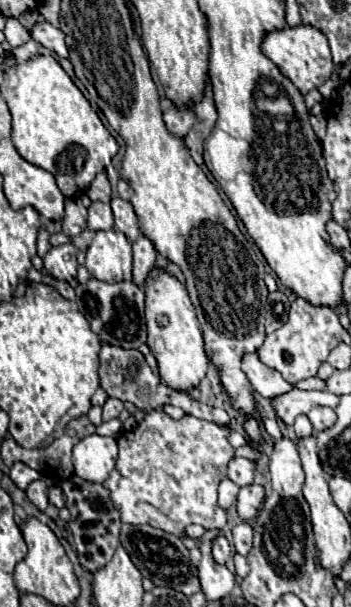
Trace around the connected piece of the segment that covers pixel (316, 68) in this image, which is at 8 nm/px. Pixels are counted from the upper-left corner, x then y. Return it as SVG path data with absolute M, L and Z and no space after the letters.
M303 22L299 26L285 26L281 30L267 32L261 42L261 52L279 68L285 78L289 78L299 88L301 94L323 86L333 72L333 60L325 34Z

